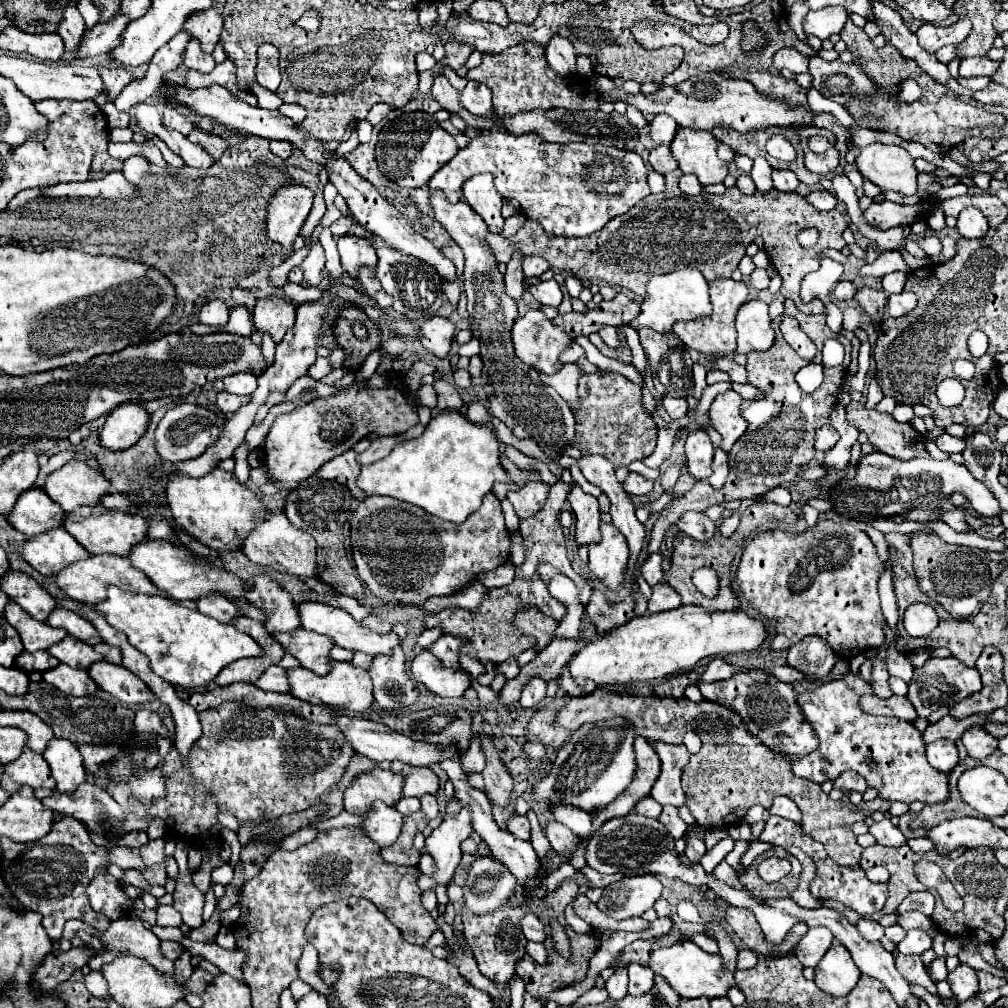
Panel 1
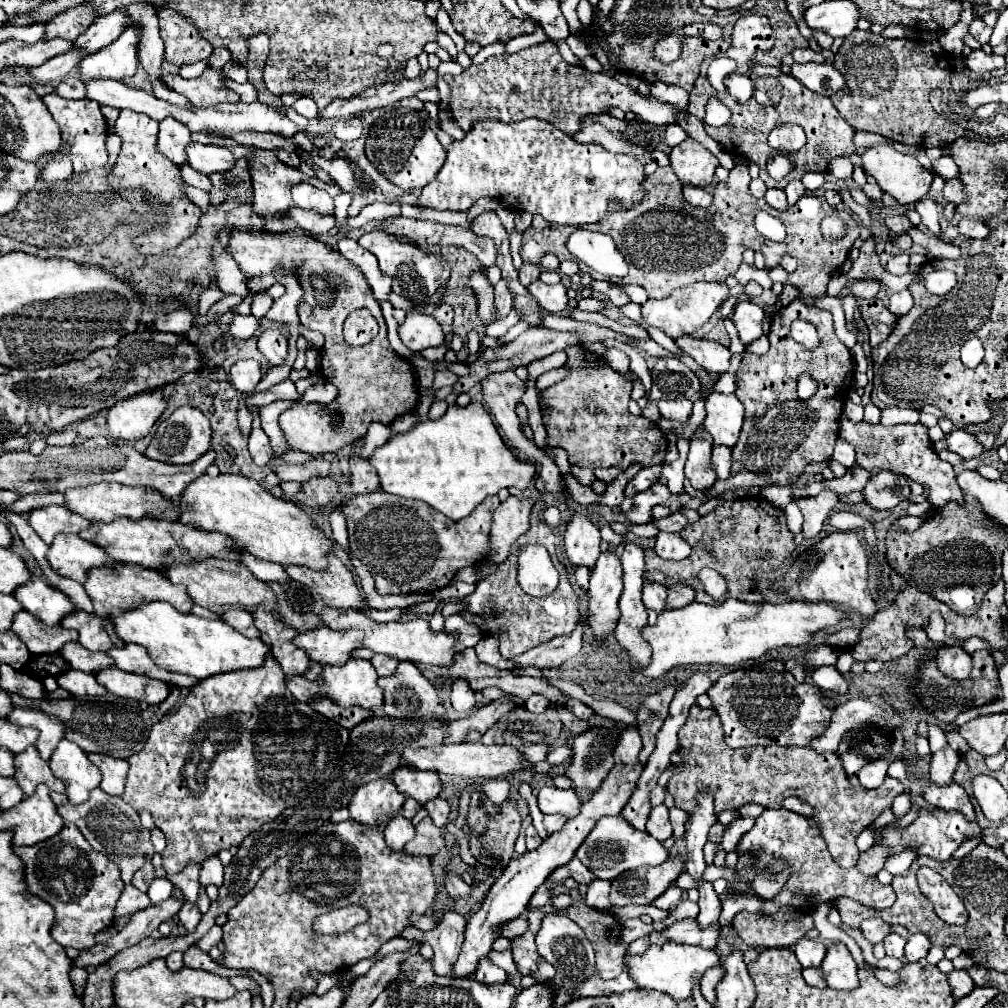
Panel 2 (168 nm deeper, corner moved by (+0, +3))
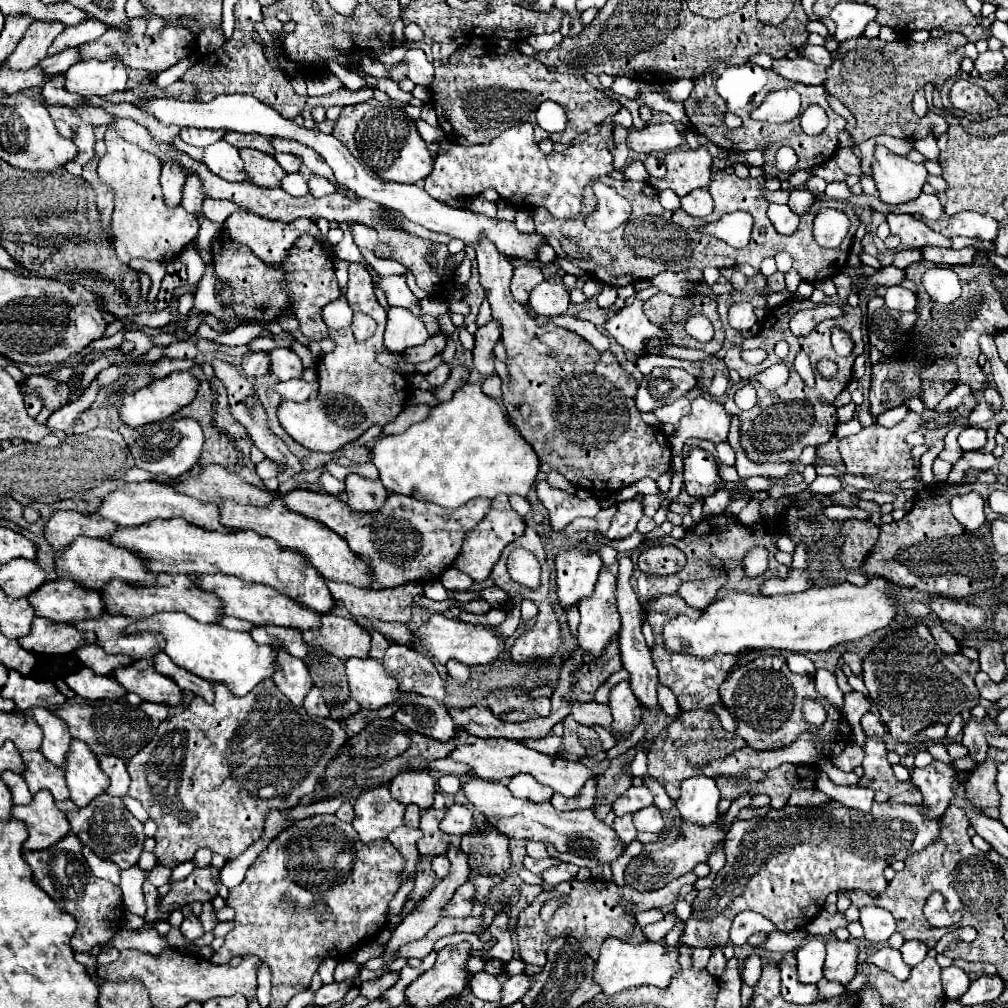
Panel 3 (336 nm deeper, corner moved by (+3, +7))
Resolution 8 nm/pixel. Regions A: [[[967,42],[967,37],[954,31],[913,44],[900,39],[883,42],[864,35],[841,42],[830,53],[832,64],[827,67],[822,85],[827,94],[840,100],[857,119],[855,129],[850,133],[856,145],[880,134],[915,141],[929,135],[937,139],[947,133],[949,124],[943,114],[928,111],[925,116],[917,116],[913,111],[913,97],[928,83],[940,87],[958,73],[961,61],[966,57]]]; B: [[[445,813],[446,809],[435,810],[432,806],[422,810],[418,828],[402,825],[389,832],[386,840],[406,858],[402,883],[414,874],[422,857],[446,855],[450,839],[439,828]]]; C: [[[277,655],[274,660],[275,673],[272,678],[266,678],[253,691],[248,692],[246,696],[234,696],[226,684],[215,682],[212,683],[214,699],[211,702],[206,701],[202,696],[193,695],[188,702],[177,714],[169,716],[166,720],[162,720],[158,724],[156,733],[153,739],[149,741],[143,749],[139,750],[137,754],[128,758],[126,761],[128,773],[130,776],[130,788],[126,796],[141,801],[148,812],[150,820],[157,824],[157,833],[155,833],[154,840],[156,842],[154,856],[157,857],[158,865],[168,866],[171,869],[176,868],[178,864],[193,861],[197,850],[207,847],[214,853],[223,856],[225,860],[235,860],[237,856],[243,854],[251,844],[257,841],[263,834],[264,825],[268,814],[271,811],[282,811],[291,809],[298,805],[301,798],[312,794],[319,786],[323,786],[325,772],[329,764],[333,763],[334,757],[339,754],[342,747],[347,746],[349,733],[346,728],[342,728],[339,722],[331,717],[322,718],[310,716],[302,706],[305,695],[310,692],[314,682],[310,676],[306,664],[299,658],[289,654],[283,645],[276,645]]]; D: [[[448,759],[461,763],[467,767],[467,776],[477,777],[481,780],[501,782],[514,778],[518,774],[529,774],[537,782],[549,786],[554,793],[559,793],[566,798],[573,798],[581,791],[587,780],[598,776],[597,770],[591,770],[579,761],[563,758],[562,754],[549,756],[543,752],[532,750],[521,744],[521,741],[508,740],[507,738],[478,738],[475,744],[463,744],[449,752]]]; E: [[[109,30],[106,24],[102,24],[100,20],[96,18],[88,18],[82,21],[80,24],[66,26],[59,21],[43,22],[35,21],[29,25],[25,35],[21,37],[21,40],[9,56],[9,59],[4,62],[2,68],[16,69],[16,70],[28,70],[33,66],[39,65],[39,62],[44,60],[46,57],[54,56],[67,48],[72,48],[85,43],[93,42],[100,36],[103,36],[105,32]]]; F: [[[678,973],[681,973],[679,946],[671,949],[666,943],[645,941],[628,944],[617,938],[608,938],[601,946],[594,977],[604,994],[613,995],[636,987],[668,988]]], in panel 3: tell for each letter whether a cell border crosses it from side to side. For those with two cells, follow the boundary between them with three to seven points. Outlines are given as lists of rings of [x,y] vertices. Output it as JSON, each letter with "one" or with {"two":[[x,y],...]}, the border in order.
{"A":"one","B":{"two":[[417,828],[420,830],[421,837],[415,845],[421,857]]},"C":{"two":[[272,678],[272,681],[281,692],[295,705],[301,705]]},"D":"one","E":{"two":[[65,27],[48,46],[48,56]]},"F":"one"}

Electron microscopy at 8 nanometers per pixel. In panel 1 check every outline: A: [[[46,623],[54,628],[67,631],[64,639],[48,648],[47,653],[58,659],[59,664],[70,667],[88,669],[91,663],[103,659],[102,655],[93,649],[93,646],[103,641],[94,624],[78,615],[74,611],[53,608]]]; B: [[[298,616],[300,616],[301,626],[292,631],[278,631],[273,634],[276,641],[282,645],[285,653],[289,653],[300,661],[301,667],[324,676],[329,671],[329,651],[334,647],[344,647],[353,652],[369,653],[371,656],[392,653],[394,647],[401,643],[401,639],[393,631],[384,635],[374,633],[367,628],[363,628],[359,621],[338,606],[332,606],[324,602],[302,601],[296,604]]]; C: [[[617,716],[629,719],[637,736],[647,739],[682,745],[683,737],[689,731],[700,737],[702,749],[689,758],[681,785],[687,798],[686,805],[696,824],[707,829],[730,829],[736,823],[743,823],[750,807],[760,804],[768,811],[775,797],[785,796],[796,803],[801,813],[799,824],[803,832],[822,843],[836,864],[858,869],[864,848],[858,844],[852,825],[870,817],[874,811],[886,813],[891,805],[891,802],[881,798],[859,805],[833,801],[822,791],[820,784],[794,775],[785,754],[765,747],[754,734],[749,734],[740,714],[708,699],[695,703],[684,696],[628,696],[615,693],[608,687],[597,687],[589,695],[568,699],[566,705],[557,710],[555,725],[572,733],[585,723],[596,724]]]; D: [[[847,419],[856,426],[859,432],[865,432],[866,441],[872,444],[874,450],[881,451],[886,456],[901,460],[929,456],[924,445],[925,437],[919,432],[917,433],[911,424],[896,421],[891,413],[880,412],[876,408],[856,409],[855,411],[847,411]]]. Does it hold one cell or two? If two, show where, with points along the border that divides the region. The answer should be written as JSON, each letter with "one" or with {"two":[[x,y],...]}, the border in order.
{"A":{"two":[[69,635],[71,634],[92,646]]},"B":{"two":[[300,626],[326,635],[334,644]]},"C":"one","D":"one"}

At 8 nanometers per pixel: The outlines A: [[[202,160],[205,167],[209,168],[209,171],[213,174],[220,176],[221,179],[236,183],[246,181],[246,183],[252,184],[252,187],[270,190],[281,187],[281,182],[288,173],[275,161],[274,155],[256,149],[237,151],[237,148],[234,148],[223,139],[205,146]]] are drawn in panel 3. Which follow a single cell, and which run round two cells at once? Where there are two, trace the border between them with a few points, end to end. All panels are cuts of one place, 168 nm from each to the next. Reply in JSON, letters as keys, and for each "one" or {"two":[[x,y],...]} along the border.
{"A":{"two":[[238,150],[243,165],[246,180]]}}

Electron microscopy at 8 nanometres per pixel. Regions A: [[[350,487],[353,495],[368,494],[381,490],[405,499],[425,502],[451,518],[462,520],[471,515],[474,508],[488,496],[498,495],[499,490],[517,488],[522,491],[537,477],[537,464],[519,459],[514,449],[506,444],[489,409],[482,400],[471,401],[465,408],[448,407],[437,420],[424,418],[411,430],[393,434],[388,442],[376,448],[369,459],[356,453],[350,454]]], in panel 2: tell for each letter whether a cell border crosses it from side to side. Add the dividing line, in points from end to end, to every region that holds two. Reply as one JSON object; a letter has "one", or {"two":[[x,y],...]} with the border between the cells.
{"A":{"two":[[369,459],[369,463],[376,470],[381,488]]}}

